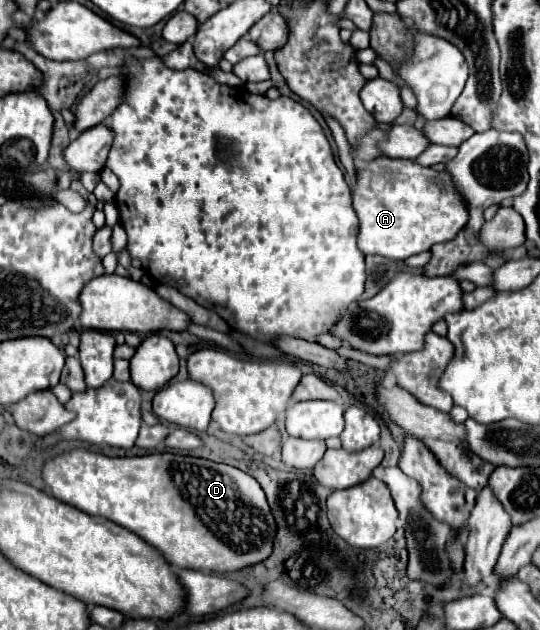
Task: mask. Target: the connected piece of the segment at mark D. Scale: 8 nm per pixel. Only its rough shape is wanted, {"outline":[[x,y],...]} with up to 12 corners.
{"outline":[[171,452],[47,460],[55,498],[177,570],[273,552],[253,476]]}

